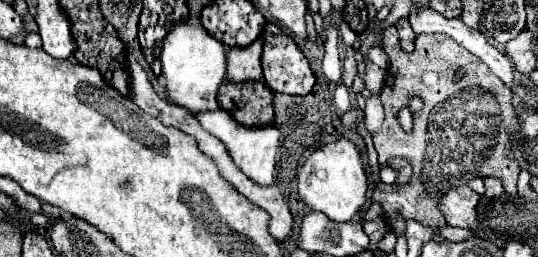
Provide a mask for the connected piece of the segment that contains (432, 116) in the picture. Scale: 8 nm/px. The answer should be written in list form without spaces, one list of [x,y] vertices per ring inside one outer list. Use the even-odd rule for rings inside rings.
[[[394,25],[383,33],[383,49],[389,55],[389,69],[385,87],[381,91],[383,107],[385,107],[385,121],[379,133],[373,135],[373,145],[379,155],[379,165],[387,165],[389,157],[405,157],[411,163],[413,177],[409,183],[401,185],[397,191],[407,197],[407,201],[417,209],[419,221],[429,227],[445,227],[447,219],[439,211],[441,197],[451,189],[467,185],[475,177],[501,177],[503,187],[507,193],[517,193],[517,175],[521,171],[517,159],[513,157],[511,137],[521,133],[515,109],[513,109],[513,93],[505,87],[489,67],[461,47],[455,39],[437,33],[421,34],[416,38],[415,49],[411,53],[401,49],[399,36]],[[457,71],[465,71],[465,75],[455,81]],[[409,93],[417,93],[423,99],[423,109],[413,115],[413,133],[405,133],[397,123],[397,109],[405,107]]]

